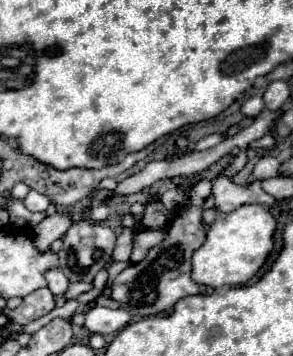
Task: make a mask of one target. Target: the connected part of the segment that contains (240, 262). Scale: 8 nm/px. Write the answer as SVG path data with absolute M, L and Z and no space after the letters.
M244 204L230 214L220 214L208 228L204 244L192 254L192 280L214 290L248 282L272 252L274 230L276 218L262 204Z

